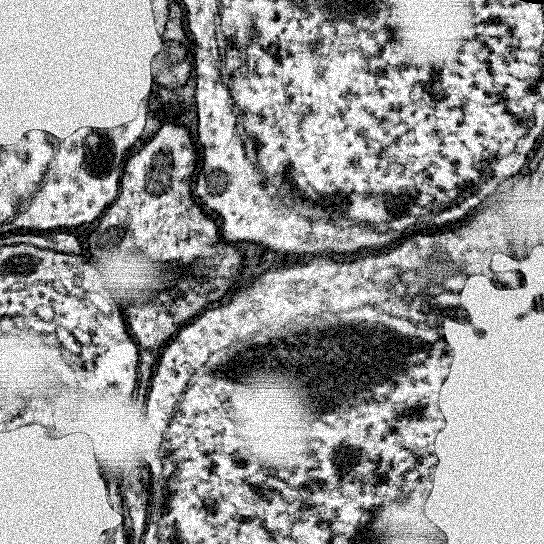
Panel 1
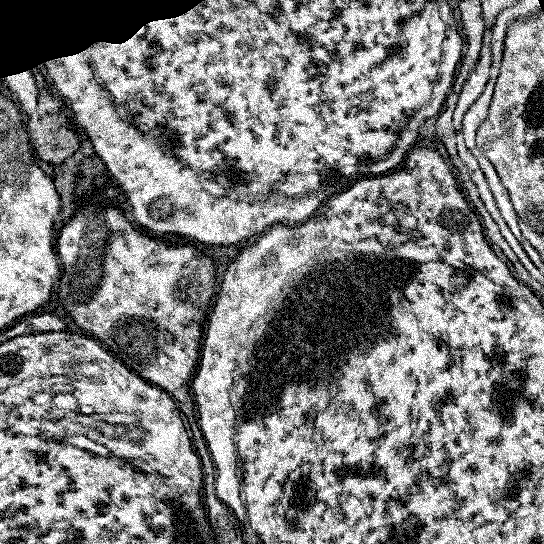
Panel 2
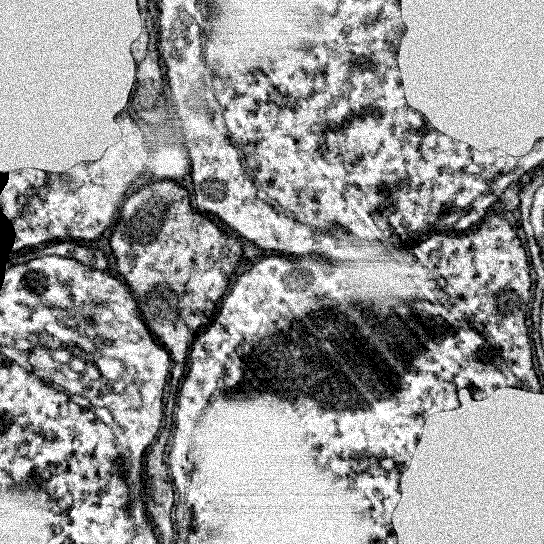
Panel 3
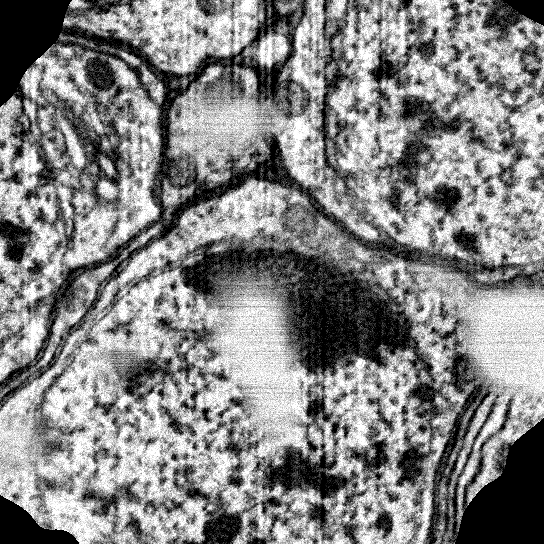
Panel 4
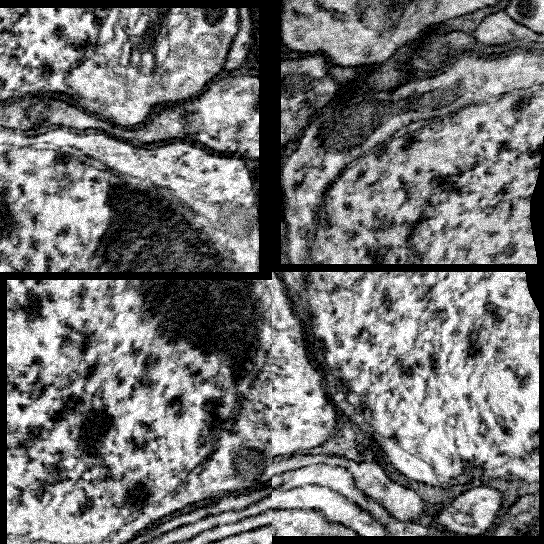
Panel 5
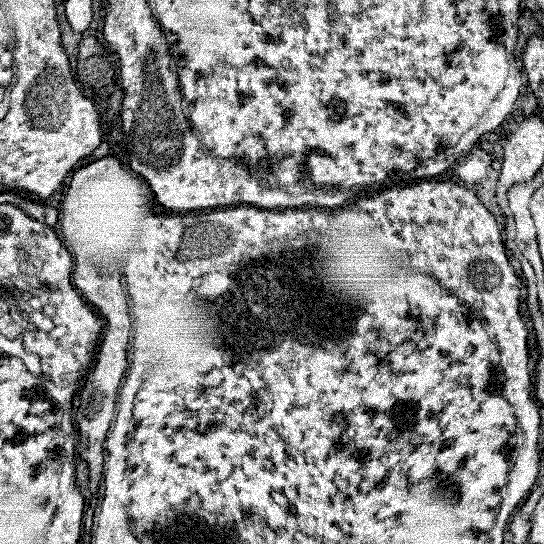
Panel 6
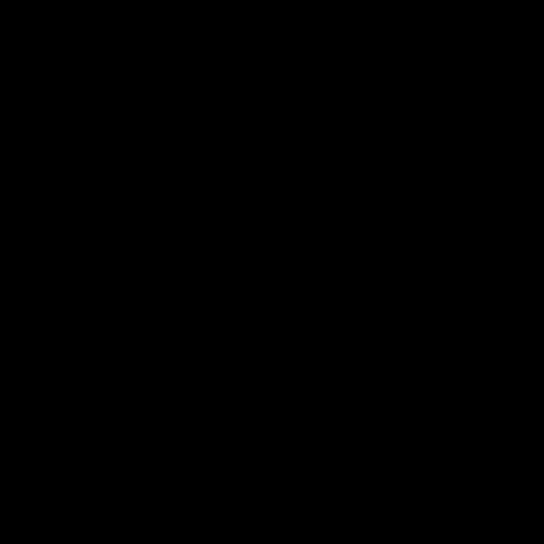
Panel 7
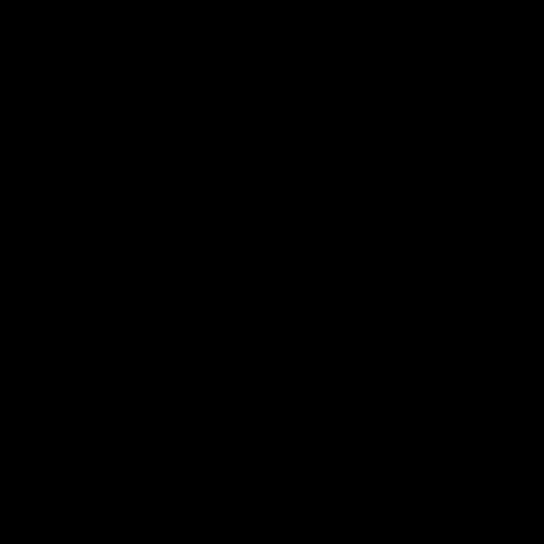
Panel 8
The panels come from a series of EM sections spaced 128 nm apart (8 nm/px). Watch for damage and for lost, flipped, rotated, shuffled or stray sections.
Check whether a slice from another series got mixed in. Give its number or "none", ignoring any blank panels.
none

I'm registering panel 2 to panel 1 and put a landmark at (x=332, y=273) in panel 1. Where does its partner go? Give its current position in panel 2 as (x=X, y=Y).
(x=300, y=228)

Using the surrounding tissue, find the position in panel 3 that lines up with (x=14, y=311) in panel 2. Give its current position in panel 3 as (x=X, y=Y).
(x=59, y=230)

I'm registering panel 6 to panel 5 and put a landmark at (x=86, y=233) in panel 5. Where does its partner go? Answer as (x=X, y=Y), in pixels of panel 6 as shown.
(x=227, y=361)

